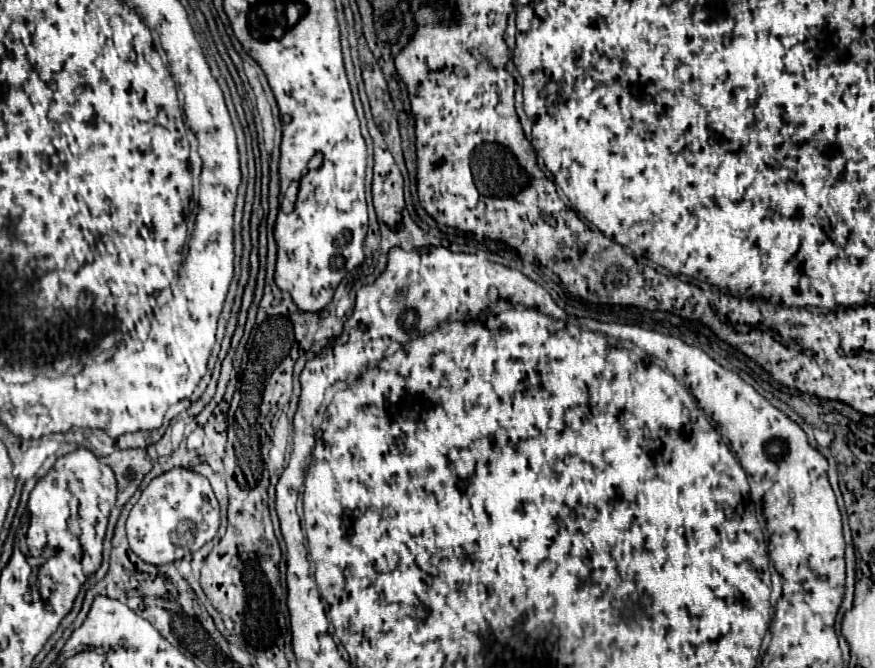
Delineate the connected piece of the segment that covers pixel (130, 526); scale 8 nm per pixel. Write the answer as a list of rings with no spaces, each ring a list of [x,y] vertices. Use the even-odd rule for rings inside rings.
[[[174,468],[154,478],[130,510],[126,532],[130,548],[148,564],[170,564],[214,538],[220,526],[220,506],[210,482],[190,470]]]

